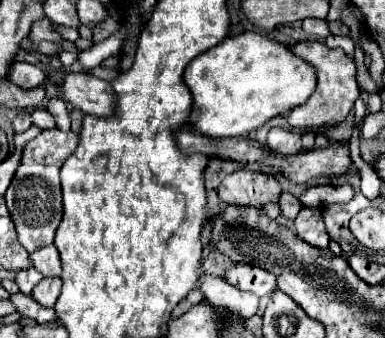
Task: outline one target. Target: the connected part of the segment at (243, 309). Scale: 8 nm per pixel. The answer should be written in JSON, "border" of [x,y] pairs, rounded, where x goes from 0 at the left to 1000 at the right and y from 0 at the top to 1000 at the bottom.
{"border":[[[535,814],[519,855],[525,855],[530,879],[540,885],[540,896],[613,920],[634,944],[660,938],[665,920],[670,920],[670,879],[660,867],[623,861],[623,855],[592,843],[577,820]]]}

